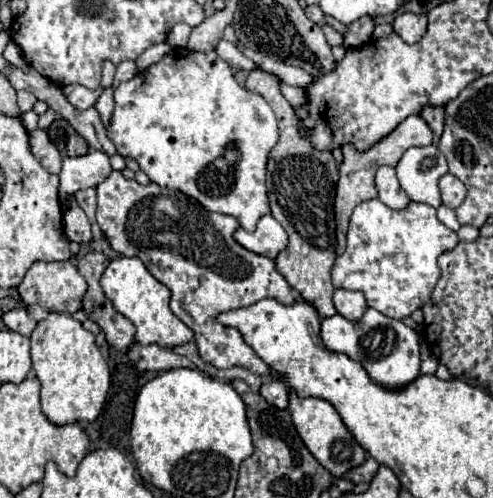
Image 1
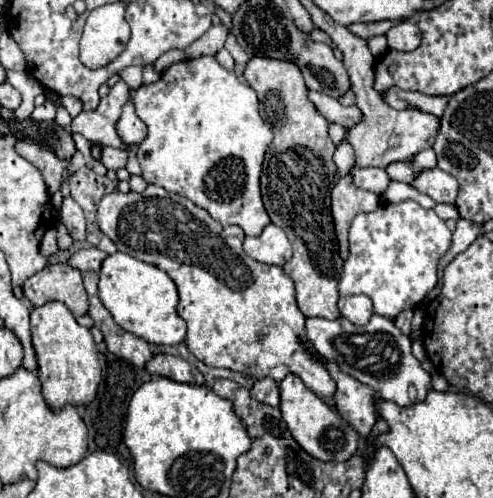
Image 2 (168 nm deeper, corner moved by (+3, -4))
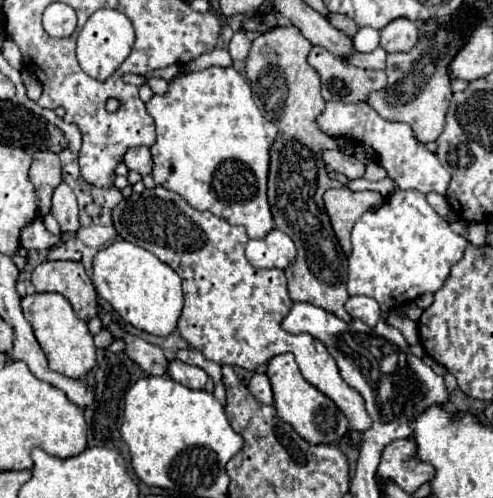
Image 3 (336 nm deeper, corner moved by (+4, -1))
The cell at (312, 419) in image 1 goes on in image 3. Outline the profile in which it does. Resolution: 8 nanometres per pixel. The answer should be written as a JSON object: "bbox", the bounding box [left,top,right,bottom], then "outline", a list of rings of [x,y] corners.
{"bbox":[266,353,350,445],"outline":[[[284,353],[276,355],[266,365],[266,375],[272,383],[274,391],[274,405],[278,409],[278,415],[294,427],[294,431],[306,439],[310,445],[336,445],[342,441],[342,437],[348,433],[350,425],[344,413],[334,405],[332,399],[328,399],[324,393],[320,393],[316,387],[312,387],[300,373],[294,355]]]}

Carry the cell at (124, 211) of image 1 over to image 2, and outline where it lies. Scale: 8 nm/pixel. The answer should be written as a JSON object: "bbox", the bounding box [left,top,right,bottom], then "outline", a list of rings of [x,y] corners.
{"bbox":[97,186,337,398],"outline":[[[147,186],[145,192],[113,192],[99,202],[97,224],[103,234],[107,234],[119,252],[135,256],[147,264],[163,268],[171,280],[175,280],[179,290],[179,316],[187,322],[185,344],[189,352],[205,362],[207,366],[229,368],[253,378],[271,376],[281,382],[283,376],[299,376],[309,390],[319,398],[333,398],[337,392],[337,382],[331,378],[321,356],[309,342],[305,334],[305,316],[295,302],[295,288],[283,268],[259,264],[251,256],[243,254],[243,230],[239,226],[223,226],[215,222],[203,208],[195,206],[191,200],[171,194],[161,186]]]}

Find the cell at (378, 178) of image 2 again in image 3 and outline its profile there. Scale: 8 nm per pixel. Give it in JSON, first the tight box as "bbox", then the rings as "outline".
{"bbox":[324,151,366,179],"outline":[[[324,151],[324,161],[328,169],[346,175],[348,179],[362,179],[366,173],[366,165],[360,163],[354,155],[344,155],[342,151]]]}

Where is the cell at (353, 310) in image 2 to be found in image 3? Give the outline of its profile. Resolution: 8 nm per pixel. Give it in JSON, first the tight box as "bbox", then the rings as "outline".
{"bbox":[346,295,382,327],"outline":[[[362,295],[350,297],[346,301],[346,311],[350,313],[352,319],[360,319],[370,327],[374,327],[378,323],[378,319],[382,317],[382,311],[380,311],[378,303],[372,297],[362,297]]]}

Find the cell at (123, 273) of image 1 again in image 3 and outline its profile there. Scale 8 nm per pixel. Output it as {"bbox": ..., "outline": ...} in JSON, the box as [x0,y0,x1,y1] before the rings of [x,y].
{"bbox":[92,241,184,337],"outline":[[[116,241],[100,249],[94,257],[92,283],[98,295],[118,313],[120,321],[158,337],[166,337],[176,329],[184,307],[182,281],[174,269],[150,251],[128,241]]]}

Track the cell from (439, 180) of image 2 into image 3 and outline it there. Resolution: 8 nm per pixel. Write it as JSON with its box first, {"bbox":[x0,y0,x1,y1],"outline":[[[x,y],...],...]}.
{"bbox":[318,101,450,197],"outline":[[[328,101],[326,109],[318,115],[320,129],[330,137],[348,137],[354,143],[368,143],[378,153],[380,165],[388,171],[388,177],[392,177],[400,189],[416,189],[420,193],[438,193],[446,197],[446,189],[450,185],[450,173],[440,165],[438,157],[420,145],[410,125],[406,123],[394,123],[382,119],[368,103],[360,101],[354,105],[342,103],[342,101]]]}

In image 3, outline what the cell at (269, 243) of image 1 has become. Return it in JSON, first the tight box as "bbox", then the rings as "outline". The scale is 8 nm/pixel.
{"bbox":[246,227,296,269],"outline":[[[274,227],[266,237],[248,241],[246,257],[254,267],[286,269],[296,257],[296,247],[284,231]]]}

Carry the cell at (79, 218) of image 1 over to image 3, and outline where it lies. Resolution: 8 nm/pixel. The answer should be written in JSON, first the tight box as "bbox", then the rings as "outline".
{"bbox":[52,183,80,231],"outline":[[[60,183],[52,197],[52,213],[60,223],[62,231],[78,231],[80,217],[78,217],[78,203],[72,189],[66,183]]]}

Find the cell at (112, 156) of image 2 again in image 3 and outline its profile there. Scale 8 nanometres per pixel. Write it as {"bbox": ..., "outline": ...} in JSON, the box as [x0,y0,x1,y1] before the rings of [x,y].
{"bbox":[122,147,152,175],"outline":[[[138,147],[138,149],[128,149],[122,157],[124,165],[130,169],[130,171],[136,171],[140,175],[146,175],[150,173],[152,169],[152,159],[150,159],[150,149],[148,147]]]}

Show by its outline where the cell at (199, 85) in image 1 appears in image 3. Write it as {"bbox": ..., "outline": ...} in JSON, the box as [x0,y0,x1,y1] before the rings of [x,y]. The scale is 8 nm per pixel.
{"bbox":[146,67,278,239],"outline":[[[208,67],[204,71],[180,73],[168,83],[164,95],[154,95],[146,111],[156,123],[156,141],[152,153],[152,177],[164,189],[182,195],[194,209],[210,211],[230,225],[242,225],[250,239],[264,237],[272,227],[272,213],[266,197],[268,149],[278,135],[274,123],[266,121],[254,103],[252,89],[234,67]]]}

